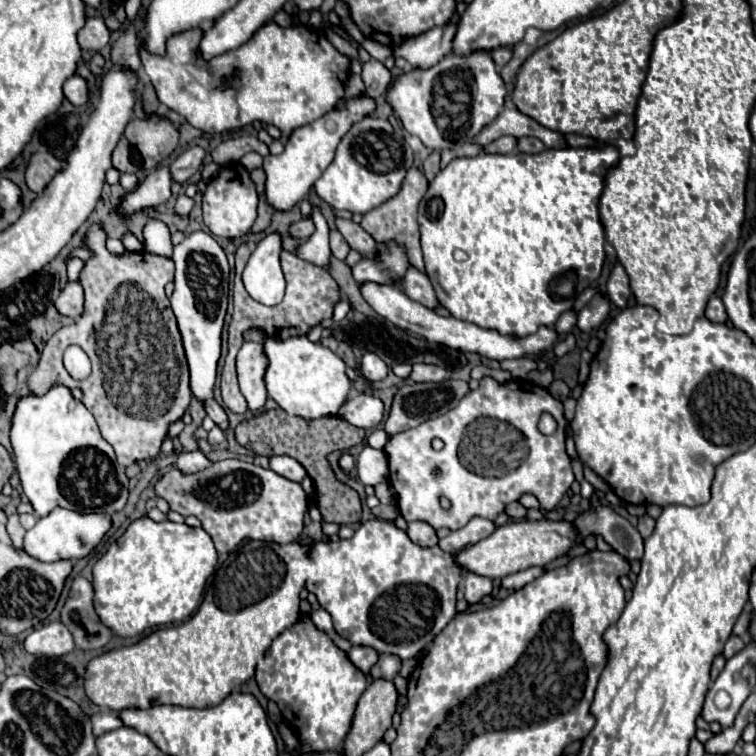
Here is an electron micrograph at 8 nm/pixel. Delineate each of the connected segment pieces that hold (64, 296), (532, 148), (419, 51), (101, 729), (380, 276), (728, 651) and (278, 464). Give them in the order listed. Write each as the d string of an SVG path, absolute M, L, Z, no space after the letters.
M71 281L65 285L61 295L55 301L55 307L61 315L79 319L83 313L83 287L79 281Z
M519 137L517 149L521 153L541 153L545 149L545 145L541 141L537 141L537 137Z
M457 23L433 27L429 29L429 33L423 33L421 37L413 37L403 45L395 47L393 55L407 59L413 67L425 69L441 61L441 57L445 57L445 53L453 49L455 33L457 33Z
M101 709L99 713L91 715L91 725L93 725L93 735L99 737L107 731L113 731L113 729L119 729L123 725L123 721L119 719L119 715L115 711L109 711L109 709Z
M385 241L377 245L375 257L365 257L357 265L353 265L353 279L357 281L357 285L395 285L405 279L409 267L411 263L405 245L397 241Z
M731 635L729 637L729 641L725 643L725 649L723 649L723 657L725 659L731 659L733 655L737 655L741 649L745 647L745 643L741 641L741 637L737 637L737 635Z
M271 457L269 459L269 469L273 469L281 477L285 477L289 481L295 481L295 483L301 483L307 477L305 467L299 461L295 461L293 457Z

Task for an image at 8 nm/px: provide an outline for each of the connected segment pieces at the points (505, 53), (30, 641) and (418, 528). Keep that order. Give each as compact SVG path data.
M497 47L497 49L491 51L491 57L493 57L495 65L499 65L499 67L507 65L511 61L511 55L513 55L513 49L511 47Z
M61 621L47 623L47 625L35 629L33 633L27 635L23 645L29 653L41 655L41 657L61 657L75 649L73 635Z
M415 521L415 523L409 523L407 527L407 535L413 543L421 545L421 547L433 547L437 545L437 535L435 535L435 529L425 525L423 521Z

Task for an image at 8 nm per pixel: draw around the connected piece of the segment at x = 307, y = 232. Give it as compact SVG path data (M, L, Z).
M305 217L305 219L301 219L299 223L291 225L289 231L291 231L291 235L293 235L295 239L307 239L307 237L313 235L313 231L315 231L315 223L313 223L311 217Z

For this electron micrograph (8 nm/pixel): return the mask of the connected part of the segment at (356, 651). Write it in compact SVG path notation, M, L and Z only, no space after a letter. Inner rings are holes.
M353 647L347 655L349 655L351 663L357 669L361 669L363 673L367 673L377 663L377 659L379 659L379 653L375 649L369 649L369 647Z

